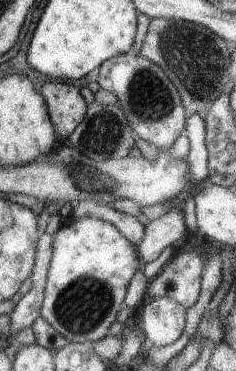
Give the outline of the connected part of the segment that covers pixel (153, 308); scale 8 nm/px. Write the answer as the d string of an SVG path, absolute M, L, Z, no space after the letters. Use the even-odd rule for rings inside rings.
M169 297L142 302L141 328L148 339L148 346L167 346L184 335L187 309Z

